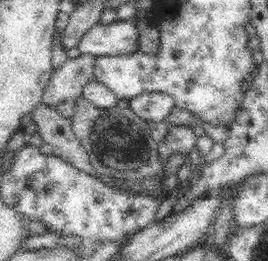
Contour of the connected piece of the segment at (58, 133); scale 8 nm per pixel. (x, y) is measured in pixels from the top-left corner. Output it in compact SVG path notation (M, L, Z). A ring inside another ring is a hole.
M40 104L30 113L37 125L36 132L41 141L52 149L52 155L67 161L73 168L97 177L99 173L93 168L89 155L80 140L72 131L69 118L63 117L56 107Z

